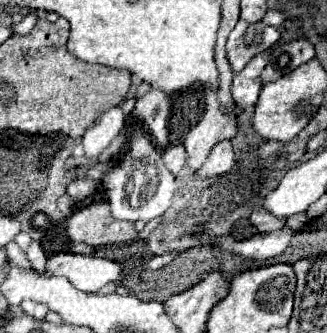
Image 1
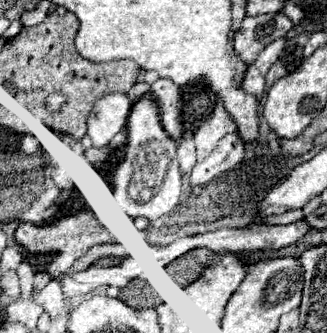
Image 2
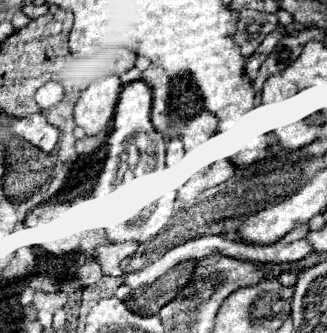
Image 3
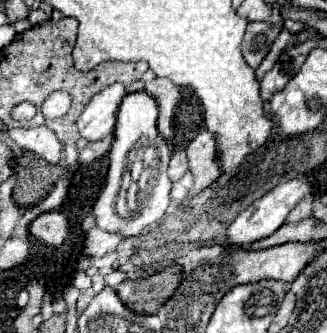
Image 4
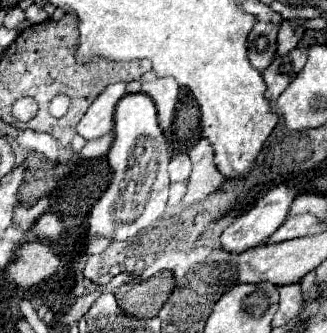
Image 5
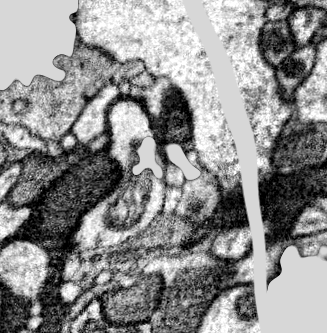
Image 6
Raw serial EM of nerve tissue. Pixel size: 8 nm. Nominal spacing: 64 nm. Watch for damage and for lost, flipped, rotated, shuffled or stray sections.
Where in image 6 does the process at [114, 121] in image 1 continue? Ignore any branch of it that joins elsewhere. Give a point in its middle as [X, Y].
[92, 122]

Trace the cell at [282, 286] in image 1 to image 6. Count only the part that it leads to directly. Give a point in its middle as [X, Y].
[236, 324]

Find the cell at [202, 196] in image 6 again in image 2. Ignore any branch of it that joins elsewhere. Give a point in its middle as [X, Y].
[207, 137]

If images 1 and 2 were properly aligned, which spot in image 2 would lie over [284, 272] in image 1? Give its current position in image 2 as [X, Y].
[295, 263]

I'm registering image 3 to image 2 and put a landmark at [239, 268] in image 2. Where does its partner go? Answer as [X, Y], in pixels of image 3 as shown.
[231, 278]

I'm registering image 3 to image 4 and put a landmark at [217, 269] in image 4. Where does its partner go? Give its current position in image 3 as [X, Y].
[218, 271]

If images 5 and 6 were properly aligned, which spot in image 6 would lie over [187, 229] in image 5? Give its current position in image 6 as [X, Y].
[184, 230]

